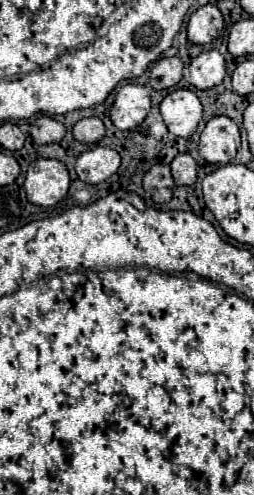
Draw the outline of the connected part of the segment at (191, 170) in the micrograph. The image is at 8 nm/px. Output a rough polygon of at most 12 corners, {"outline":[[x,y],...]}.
{"outline":[[180,153],[170,163],[176,185],[192,185],[198,165],[190,153]]}

